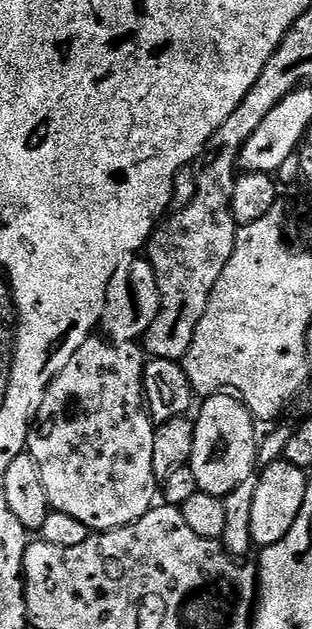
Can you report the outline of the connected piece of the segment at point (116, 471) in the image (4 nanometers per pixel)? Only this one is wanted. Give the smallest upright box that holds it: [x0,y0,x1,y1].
[27,335,158,531]

